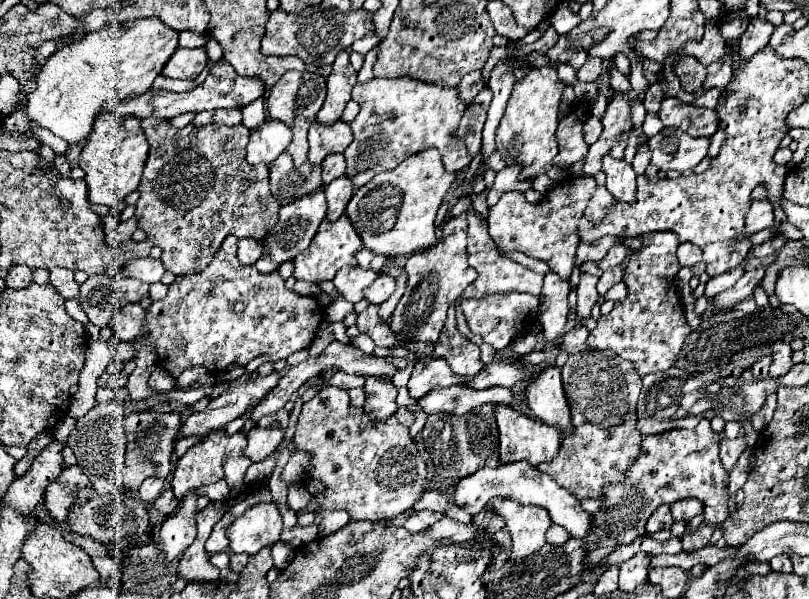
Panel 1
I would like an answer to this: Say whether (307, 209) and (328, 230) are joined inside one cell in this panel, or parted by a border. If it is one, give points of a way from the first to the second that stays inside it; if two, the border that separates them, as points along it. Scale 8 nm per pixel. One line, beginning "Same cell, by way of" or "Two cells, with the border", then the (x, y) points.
Two cells, with the border (292, 261), (311, 244), (321, 221), (326, 218)

